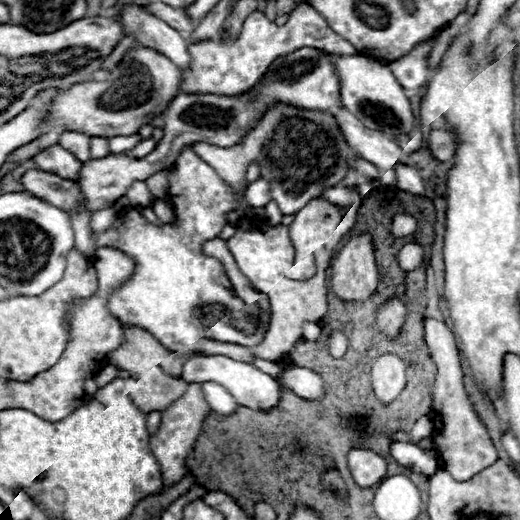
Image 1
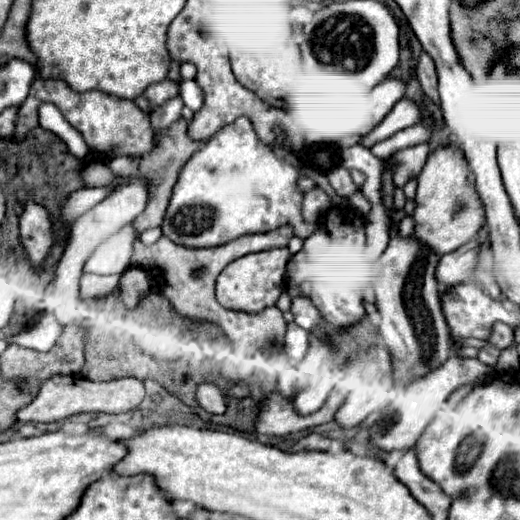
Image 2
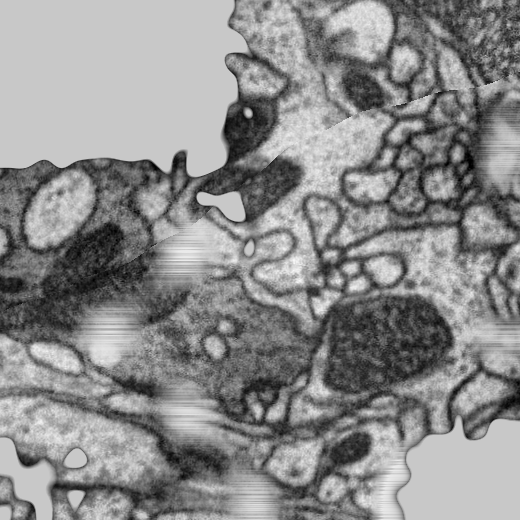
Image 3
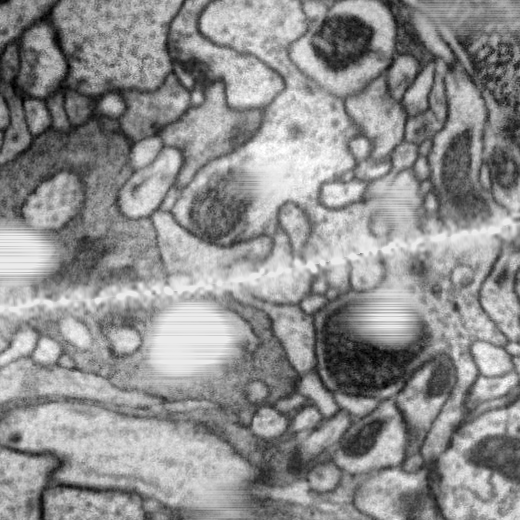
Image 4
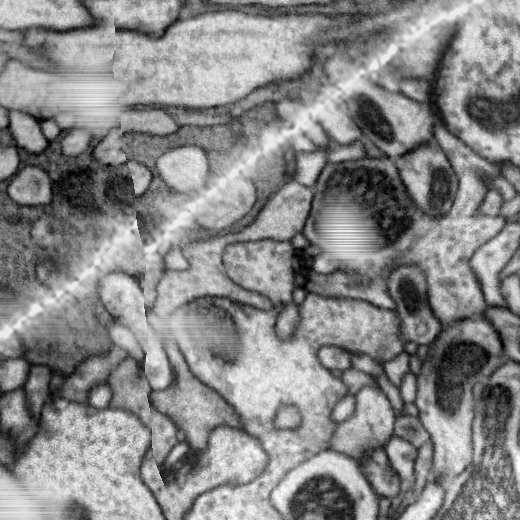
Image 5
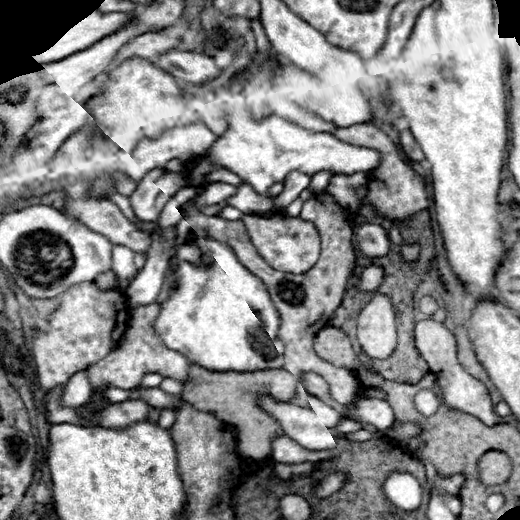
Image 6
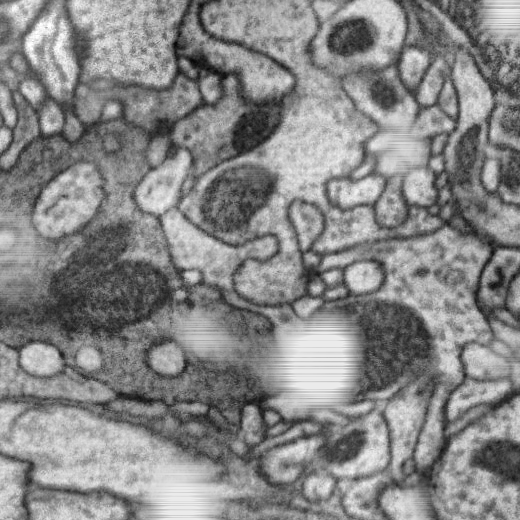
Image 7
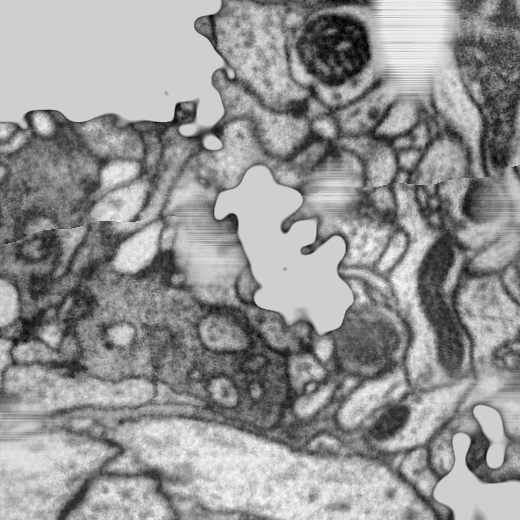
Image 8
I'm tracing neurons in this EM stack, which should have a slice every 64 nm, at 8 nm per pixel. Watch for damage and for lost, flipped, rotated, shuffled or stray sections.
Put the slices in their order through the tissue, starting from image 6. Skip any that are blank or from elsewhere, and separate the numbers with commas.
6, 2, 8, 1, 5, 4, 7, 3

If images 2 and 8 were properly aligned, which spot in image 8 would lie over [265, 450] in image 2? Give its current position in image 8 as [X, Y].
[272, 445]

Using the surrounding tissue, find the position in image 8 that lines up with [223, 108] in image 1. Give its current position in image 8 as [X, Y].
[436, 280]

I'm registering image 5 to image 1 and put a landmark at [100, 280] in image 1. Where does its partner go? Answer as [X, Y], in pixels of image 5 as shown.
[274, 433]

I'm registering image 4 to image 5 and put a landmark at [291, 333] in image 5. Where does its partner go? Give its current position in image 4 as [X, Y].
[293, 216]

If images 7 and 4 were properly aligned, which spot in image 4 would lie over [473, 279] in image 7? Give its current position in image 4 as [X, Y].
[481, 277]

